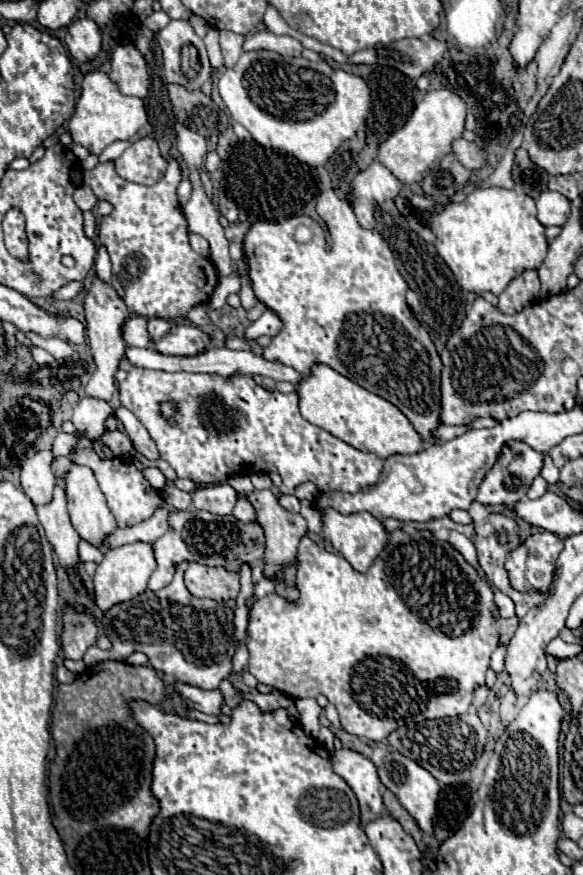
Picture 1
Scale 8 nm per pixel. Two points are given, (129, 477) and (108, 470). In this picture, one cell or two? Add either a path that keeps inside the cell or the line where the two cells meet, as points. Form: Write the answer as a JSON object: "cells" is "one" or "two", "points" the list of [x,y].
{"cells":"one","points":[[113,484]]}

